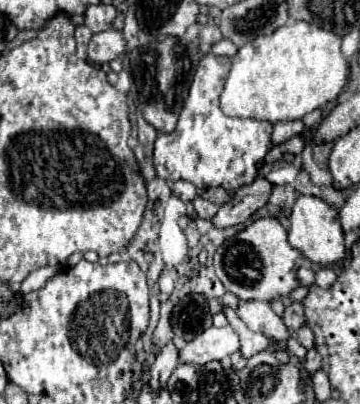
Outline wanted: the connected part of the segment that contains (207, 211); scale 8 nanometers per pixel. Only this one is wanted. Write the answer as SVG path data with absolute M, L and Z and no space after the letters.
M196 196L192 200L192 204L194 204L194 210L196 210L198 218L214 218L216 212L218 212L218 208L220 208L218 204L212 204L212 202L208 202L208 200L200 198L200 196Z

